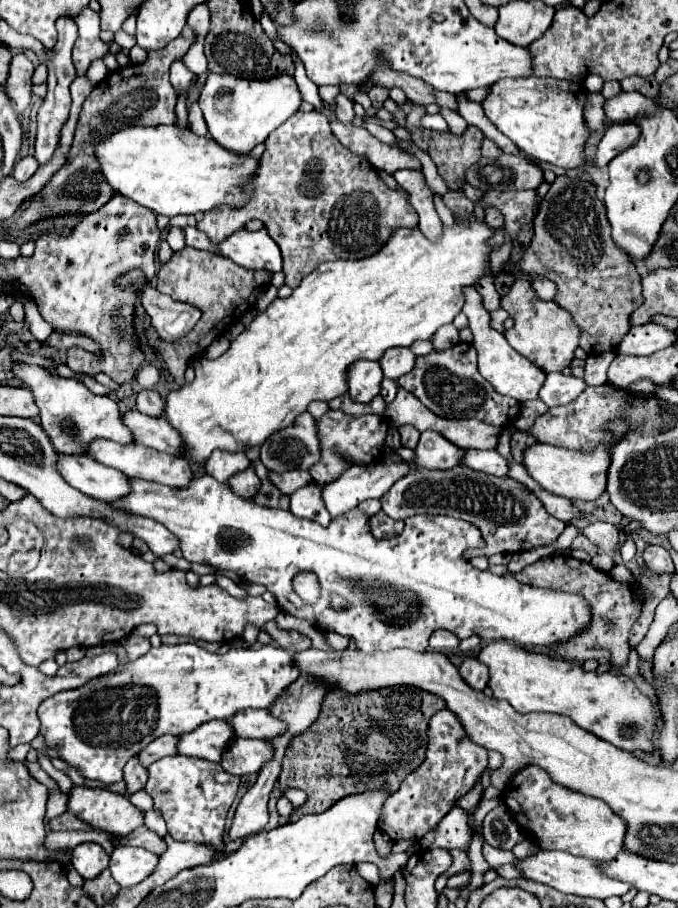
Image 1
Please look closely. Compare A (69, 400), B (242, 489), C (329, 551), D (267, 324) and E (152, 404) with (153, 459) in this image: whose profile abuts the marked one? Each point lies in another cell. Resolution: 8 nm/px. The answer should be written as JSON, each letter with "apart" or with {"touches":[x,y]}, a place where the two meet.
{"A":{"touches":[107,439]},"B":"apart","C":{"touches":[164,484]},"D":{"touches":[187,458]},"E":"apart"}

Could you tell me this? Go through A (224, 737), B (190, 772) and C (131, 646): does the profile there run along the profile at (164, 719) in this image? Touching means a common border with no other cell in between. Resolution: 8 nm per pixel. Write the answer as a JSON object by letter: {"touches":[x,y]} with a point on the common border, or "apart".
{"A":{"touches":[203,724]},"B":"apart","C":{"touches":[140,656]}}

